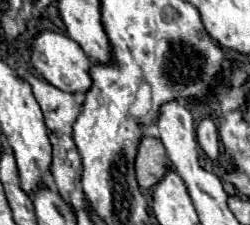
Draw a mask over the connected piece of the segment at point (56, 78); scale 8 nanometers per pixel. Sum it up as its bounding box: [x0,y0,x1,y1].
[31,29,91,93]

